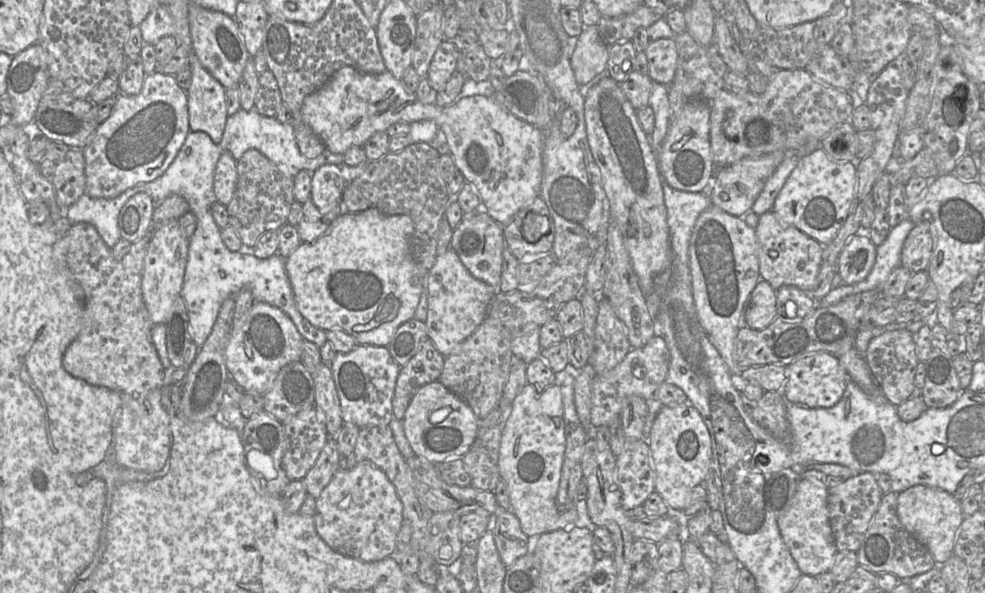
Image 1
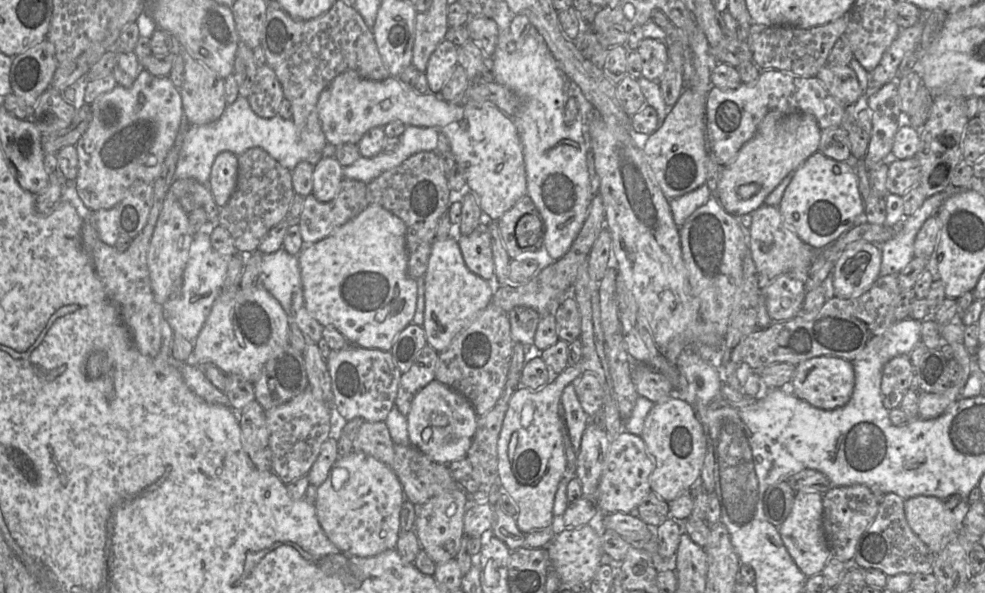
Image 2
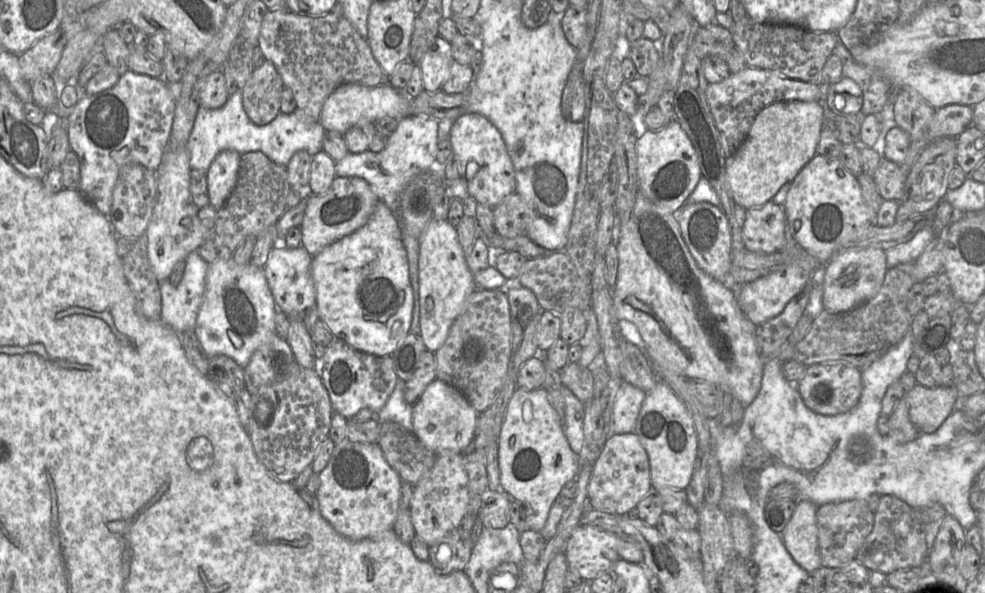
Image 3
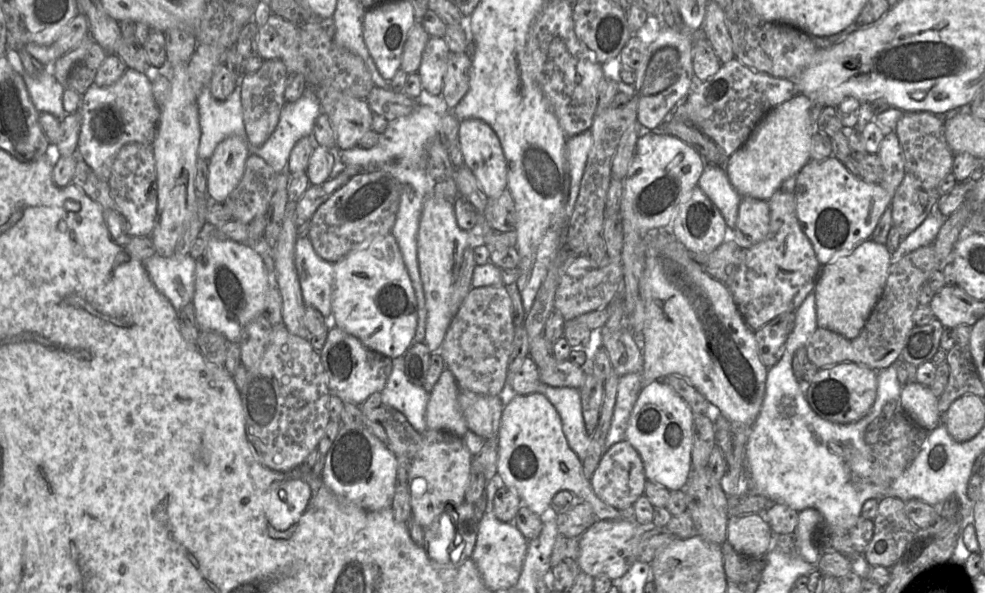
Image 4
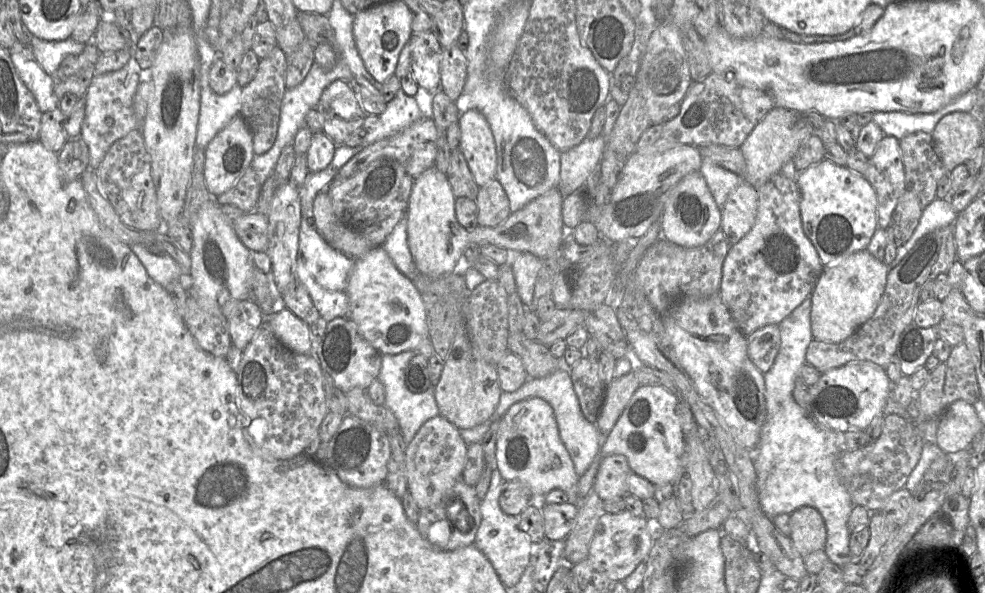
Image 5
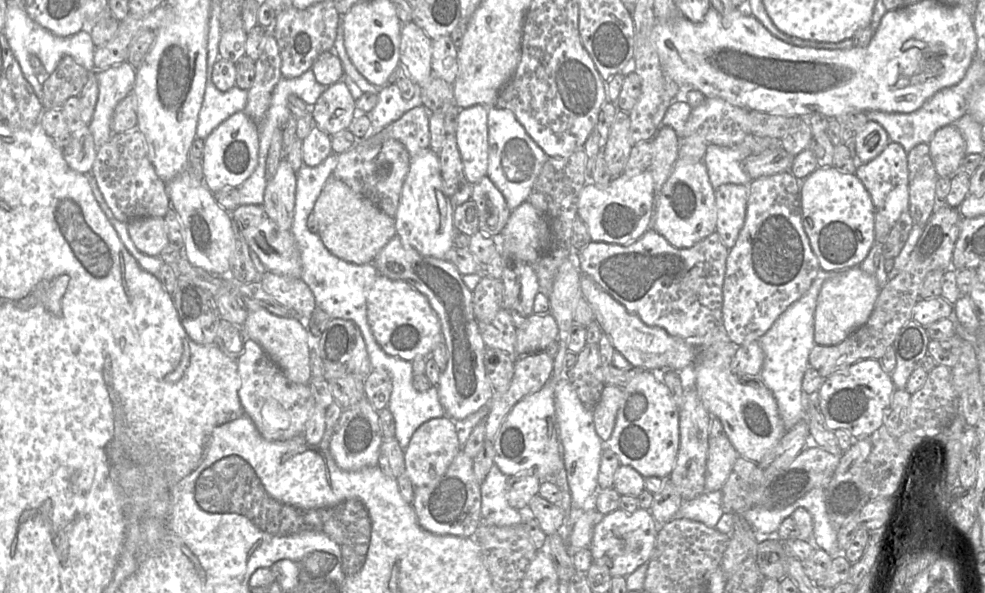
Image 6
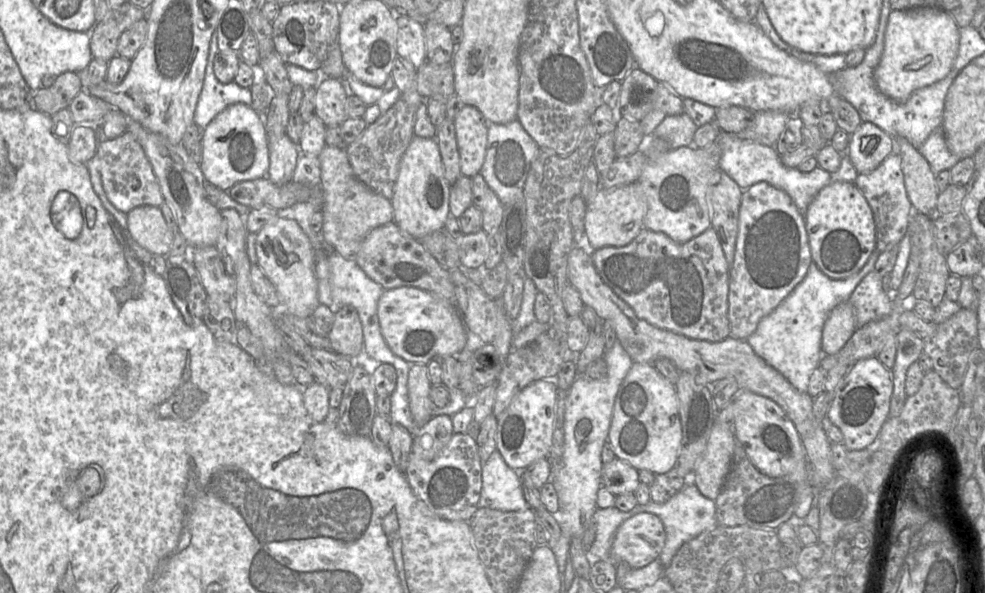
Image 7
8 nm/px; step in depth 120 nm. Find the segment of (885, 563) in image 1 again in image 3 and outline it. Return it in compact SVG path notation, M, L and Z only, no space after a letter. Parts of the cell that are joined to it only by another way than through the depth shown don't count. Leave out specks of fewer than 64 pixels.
M884 494L874 512L873 529L862 543L855 559L868 570L885 575L899 569L919 567L927 560L938 533L939 523L924 524L918 518L918 510L896 496Z

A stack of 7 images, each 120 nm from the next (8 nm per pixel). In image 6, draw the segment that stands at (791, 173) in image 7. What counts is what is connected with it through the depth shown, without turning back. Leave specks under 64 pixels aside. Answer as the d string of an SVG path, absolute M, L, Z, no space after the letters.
M742 142L732 147L708 144L703 163L714 189L723 184L749 185L752 181L743 161L752 155L751 148Z

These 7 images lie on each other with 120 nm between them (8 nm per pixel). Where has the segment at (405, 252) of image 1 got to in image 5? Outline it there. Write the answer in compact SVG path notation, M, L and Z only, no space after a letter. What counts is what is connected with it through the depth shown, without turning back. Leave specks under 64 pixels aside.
M383 245L372 247L354 260L348 279L347 295L350 319L363 338L380 354L398 354L415 350L427 336L427 312L414 283L395 266Z

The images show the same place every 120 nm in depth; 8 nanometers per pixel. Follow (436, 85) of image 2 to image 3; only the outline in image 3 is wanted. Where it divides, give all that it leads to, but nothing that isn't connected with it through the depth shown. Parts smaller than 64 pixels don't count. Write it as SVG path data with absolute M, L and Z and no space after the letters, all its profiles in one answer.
M438 35L418 64L425 91L437 92L441 90L448 77L452 62L450 43Z

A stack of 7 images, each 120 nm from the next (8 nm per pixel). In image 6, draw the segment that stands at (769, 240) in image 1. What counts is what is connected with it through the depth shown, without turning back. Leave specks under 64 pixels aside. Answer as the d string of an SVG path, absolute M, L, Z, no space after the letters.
M723 184L714 189L716 232L726 248L732 248L744 226L748 185Z

